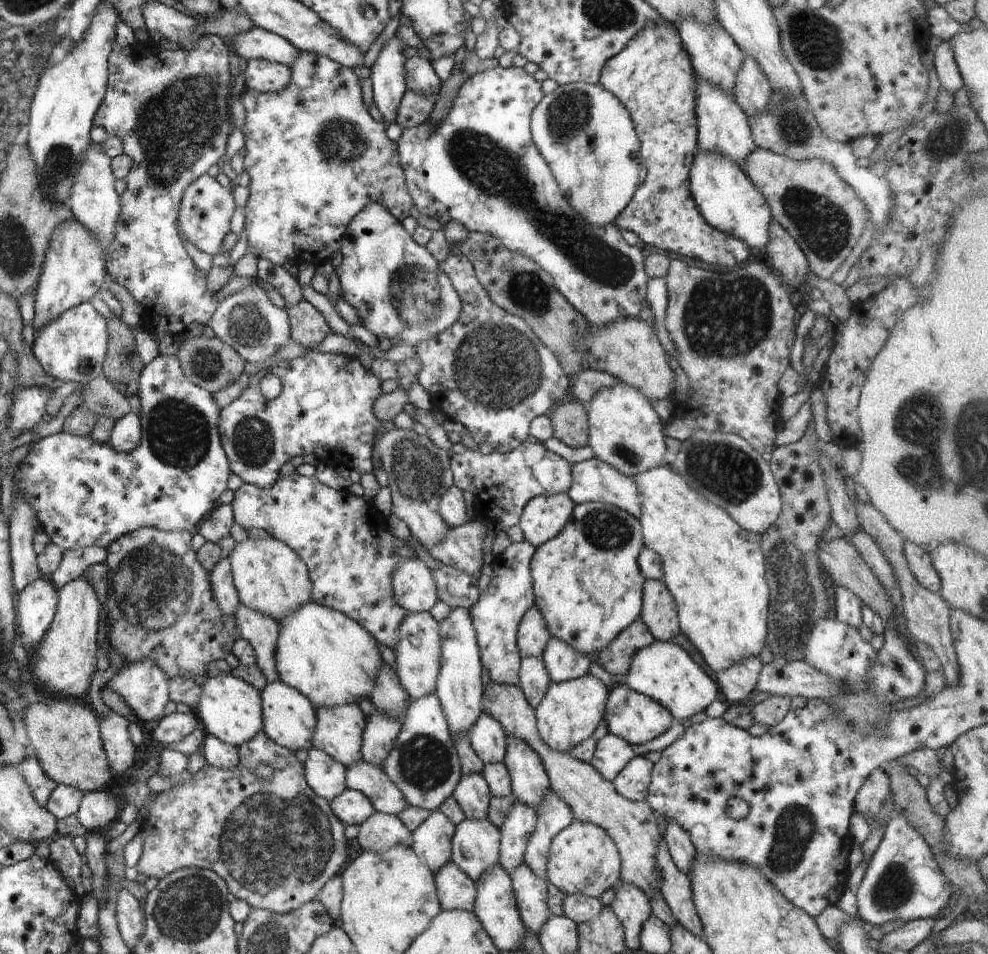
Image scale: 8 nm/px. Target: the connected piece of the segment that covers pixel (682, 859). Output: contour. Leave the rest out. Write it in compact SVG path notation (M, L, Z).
M665 818L667 826L665 833L663 834L663 841L668 845L668 852L674 860L674 864L685 875L690 874L690 868L692 868L692 860L694 860L694 854L696 854L695 846L692 844L691 837L684 828L680 828L670 818Z

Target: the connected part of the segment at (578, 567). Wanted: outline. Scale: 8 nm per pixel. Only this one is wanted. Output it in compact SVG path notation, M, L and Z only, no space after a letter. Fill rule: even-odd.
M587 502L587 503L580 503L580 504L579 504L579 505L575 505L575 507L574 507L574 510L573 510L573 512L572 512L572 516L571 516L571 517L570 517L570 520L569 520L569 521L568 521L568 524L566 524L566 526L564 526L564 528L563 528L563 529L562 529L562 530L561 530L561 531L560 531L560 534L557 534L557 535L556 535L556 536L555 536L555 537L554 537L554 538L551 538L551 539L550 539L550 540L549 540L549 541L548 541L548 542L545 542L545 543L544 543L544 544L543 544L543 545L540 545L540 546L539 546L539 547L538 547L538 548L537 548L537 549L536 549L536 552L535 552L535 553L534 553L534 556L533 556L533 557L532 557L532 560L531 560L531 564L530 564L530 568L529 568L529 569L530 569L530 574L531 574L531 575L532 575L532 586L533 586L533 593L534 593L534 606L536 606L536 608L537 608L537 609L538 609L538 612L540 612L540 614L542 614L542 618L544 618L544 622L546 622L546 626L547 626L547 627L548 627L548 632L550 632L550 636L551 636L551 638L557 638L557 639L558 639L558 640L562 640L562 642L566 642L566 644L568 644L568 646L572 646L572 648L574 648L574 650L576 650L576 652L582 652L582 654L586 654L586 656L592 656L592 655L595 655L595 654L596 654L596 653L597 653L597 652L600 652L600 650L602 650L602 649L603 649L603 648L606 648L606 646L609 646L609 644L610 644L610 642L612 642L612 641L613 641L613 640L614 640L614 639L615 639L615 638L616 638L616 637L617 637L617 636L618 636L618 634L620 634L620 632L622 632L622 630L624 630L624 629L625 629L625 628L628 628L628 626L630 626L630 624L632 624L632 622L634 622L634 621L635 621L635 620L636 620L636 619L637 619L637 618L638 618L638 617L640 617L640 616L641 616L641 610L642 610L642 596L643 596L643 586L644 586L644 582L645 582L645 579L646 579L646 578L645 578L645 576L644 576L644 575L643 575L643 574L642 574L642 573L641 573L641 572L640 572L640 567L639 567L639 566L638 566L638 556L639 556L639 554L640 554L640 552L642 552L642 548L644 548L644 547L645 547L645 544L644 544L644 539L643 539L643 532L642 532L642 527L641 527L641 524L640 524L640 521L639 521L639 519L638 519L638 517L637 517L637 515L635 515L635 514L633 514L633 513L629 513L629 512L626 512L626 510L622 510L622 508L618 508L618 507L617 507L617 506L614 506L614 505L611 505L611 504L606 504L606 503L603 503L603 502ZM590 558L592 558L592 560L604 560L604 562L606 562L606 578L608 578L608 598L614 598L614 600L612 600L612 604L610 604L610 606L612 606L612 612L610 612L610 618L608 618L608 616L604 616L604 614L606 614L606 606L602 606L602 604L600 604L600 602L596 602L596 600L592 600L592 594L590 594L590 592L588 592L588 590L586 590L586 588L584 588L584 584L582 584L582 580L580 580L580 574L584 574L584 572L588 572L588 562L590 562Z

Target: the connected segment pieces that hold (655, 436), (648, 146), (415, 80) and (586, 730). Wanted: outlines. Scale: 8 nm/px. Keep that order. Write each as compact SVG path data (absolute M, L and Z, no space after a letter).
M620 381L614 388L604 388L590 401L587 413L589 424L588 446L594 458L618 470L622 476L636 476L658 466L666 466L666 445L662 420L656 403L648 400L638 388Z
M650 22L618 53L604 64L599 78L610 94L614 94L632 117L634 130L640 141L640 158L646 165L646 178L638 186L628 206L614 220L623 232L634 232L640 238L641 245L654 246L664 252L674 252L686 258L698 258L706 264L734 268L750 256L750 248L744 240L712 228L704 220L697 208L690 190L690 169L692 155L698 152L698 129L696 118L696 79L690 57L683 47L678 30L672 23Z
M415 55L406 60L404 64L406 72L406 90L414 90L426 96L437 96L440 92L441 81L430 59Z
M586 673L580 678L559 682L550 682L546 696L535 708L536 726L542 740L558 752L572 752L574 748L593 736L594 731L604 719L604 708L608 698L608 688L600 678Z

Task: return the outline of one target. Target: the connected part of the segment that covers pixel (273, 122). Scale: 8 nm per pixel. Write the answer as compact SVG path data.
M313 52L300 53L300 58L289 66L292 76L290 76L290 84L280 90L280 92L265 92L258 93L254 90L244 89L240 96L240 101L246 109L246 119L244 124L244 134L246 155L244 156L244 172L250 176L250 195L246 206L244 207L245 225L247 233L247 252L252 252L258 259L269 260L276 266L283 266L285 262L294 260L297 265L300 265L306 259L312 262L317 267L323 265L330 259L334 252L341 250L341 240L347 233L348 224L360 212L364 210L368 204L378 202L382 204L382 198L398 198L400 203L395 208L390 208L390 214L402 222L404 218L410 216L410 210L414 206L410 193L408 192L404 170L399 163L397 141L391 140L386 135L387 124L376 121L375 115L370 115L367 106L362 101L362 91L360 88L360 79L351 68L340 66L338 62L332 62L330 58L318 56Z

